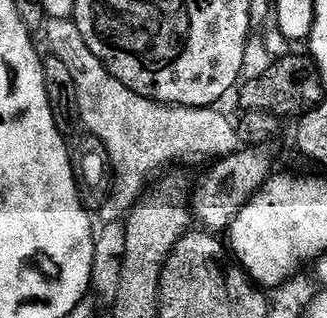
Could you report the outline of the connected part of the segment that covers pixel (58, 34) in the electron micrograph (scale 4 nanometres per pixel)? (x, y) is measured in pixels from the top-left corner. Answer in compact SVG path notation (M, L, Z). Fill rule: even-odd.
M50 20L45 29L45 37L49 40L48 52L52 56L63 59L63 64L71 71L75 79L75 95L79 95L79 121L86 125L95 136L101 140L104 156L107 158L108 168L111 170L111 188L107 198L108 204L117 208L118 218L128 217L133 206L141 200L146 192L145 180L156 169L169 165L172 161L181 161L184 157L209 157L220 159L236 153L242 148L241 140L237 134L236 124L232 120L219 114L214 107L207 109L188 109L182 105L161 105L157 101L147 99L135 91L131 91L119 79L112 77L107 67L83 43L83 35L79 35L76 21Z

